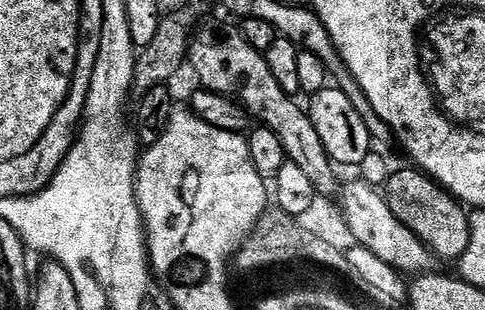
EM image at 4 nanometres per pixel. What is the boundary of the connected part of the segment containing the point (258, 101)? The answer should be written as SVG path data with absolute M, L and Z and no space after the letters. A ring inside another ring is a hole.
M235 22L232 23L204 23L201 27L199 24L191 32L187 62L192 65L199 86L203 90L224 95L227 99L233 99L235 103L244 106L245 111L259 126L268 127L277 135L278 140L282 143L282 149L287 155L287 160L298 165L306 173L313 182L317 196L335 196L338 191L338 182L336 183L336 175L332 172L334 164L329 159L322 140L318 138L318 132L314 129L307 110L303 106L299 107L296 104L297 100L286 94L282 85L278 85L274 73L270 73L270 67L264 59L264 52L254 49L253 45L246 41L241 28Z

